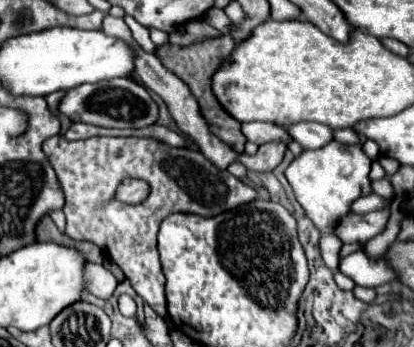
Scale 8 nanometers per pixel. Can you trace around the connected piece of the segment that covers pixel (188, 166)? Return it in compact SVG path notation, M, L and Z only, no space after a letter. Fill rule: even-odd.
M56 134L42 144L42 152L46 154L48 162L52 164L54 172L58 176L58 182L64 190L64 196L66 196L66 204L64 204L66 234L74 240L88 240L88 242L96 244L106 254L108 260L116 262L122 268L124 276L130 280L136 294L142 296L144 302L162 318L168 316L168 310L166 310L166 298L164 298L164 274L162 274L158 250L156 250L156 234L158 234L160 222L174 212L190 212L190 214L198 214L198 216L218 216L220 212L234 210L234 208L258 198L256 188L234 178L230 172L218 170L204 154L200 154L196 150L186 150L186 148L170 148L170 146L158 142L156 138L100 136L100 138L68 142L64 136ZM126 178L144 180L150 186L150 194L144 202L124 204L114 198L116 188Z

